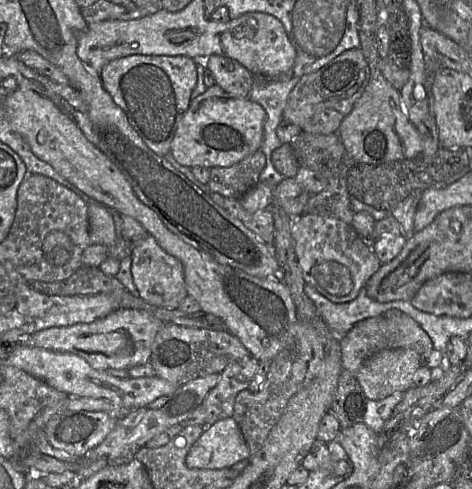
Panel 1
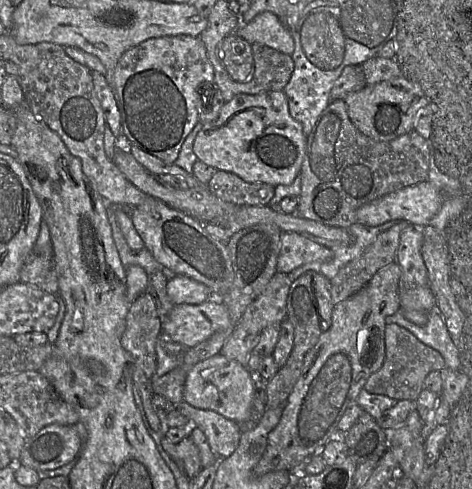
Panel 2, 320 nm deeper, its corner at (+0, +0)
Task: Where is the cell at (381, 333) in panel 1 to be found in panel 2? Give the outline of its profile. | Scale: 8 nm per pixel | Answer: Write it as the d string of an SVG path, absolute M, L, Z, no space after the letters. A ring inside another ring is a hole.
M397 324L385 326L385 359L379 370L367 379L364 389L370 394L385 395L389 398L415 401L424 389L426 376L432 371L446 368L441 354L435 349L423 344L413 334Z

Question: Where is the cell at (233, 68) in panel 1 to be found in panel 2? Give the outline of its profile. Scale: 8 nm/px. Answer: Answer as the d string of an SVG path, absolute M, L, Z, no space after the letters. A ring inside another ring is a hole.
M235 32L226 36L217 46L216 55L228 75L236 82L250 79L254 71L252 45Z

